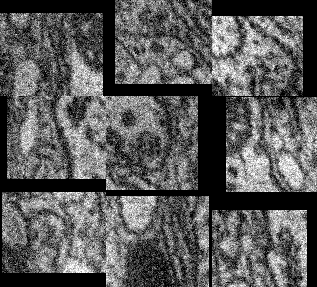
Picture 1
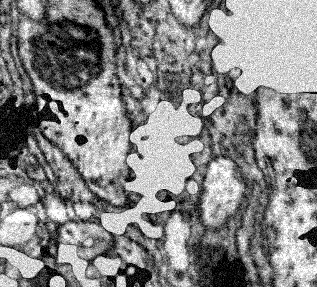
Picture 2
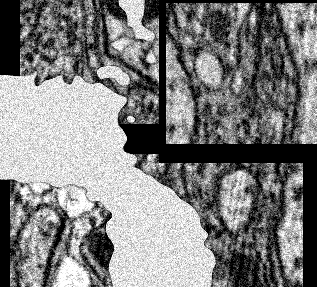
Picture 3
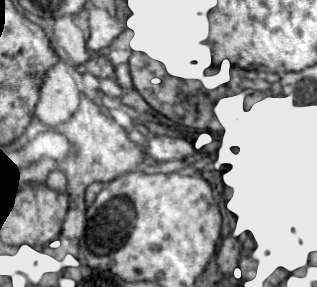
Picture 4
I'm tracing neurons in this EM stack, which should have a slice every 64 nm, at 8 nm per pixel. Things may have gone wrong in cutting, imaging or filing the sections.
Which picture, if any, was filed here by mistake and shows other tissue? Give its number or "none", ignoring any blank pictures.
4

